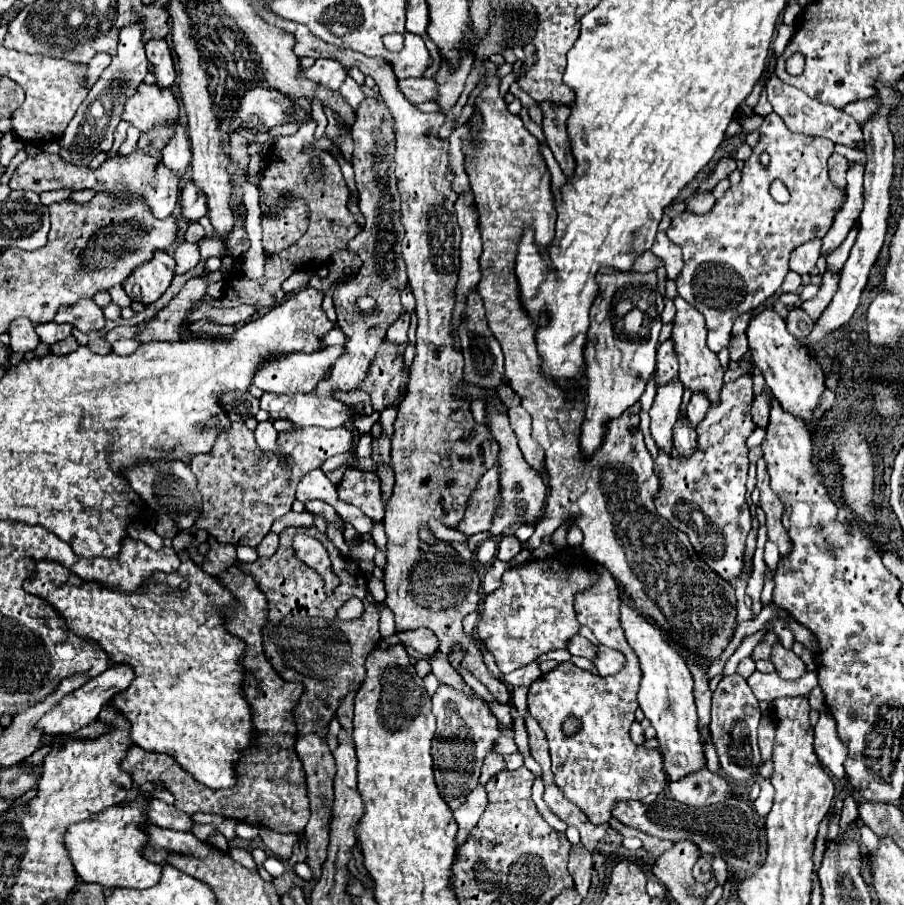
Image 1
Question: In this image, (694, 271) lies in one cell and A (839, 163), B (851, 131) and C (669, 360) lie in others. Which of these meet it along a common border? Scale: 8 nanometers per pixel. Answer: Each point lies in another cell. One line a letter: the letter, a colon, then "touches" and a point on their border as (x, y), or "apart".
A: touches (829, 176)
B: touches (801, 132)
C: apart

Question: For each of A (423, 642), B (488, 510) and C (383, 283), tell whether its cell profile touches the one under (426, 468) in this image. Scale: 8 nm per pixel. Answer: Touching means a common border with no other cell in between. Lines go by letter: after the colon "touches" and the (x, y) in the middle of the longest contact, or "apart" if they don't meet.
A: touches (427, 629)
B: touches (471, 494)
C: touches (398, 193)

